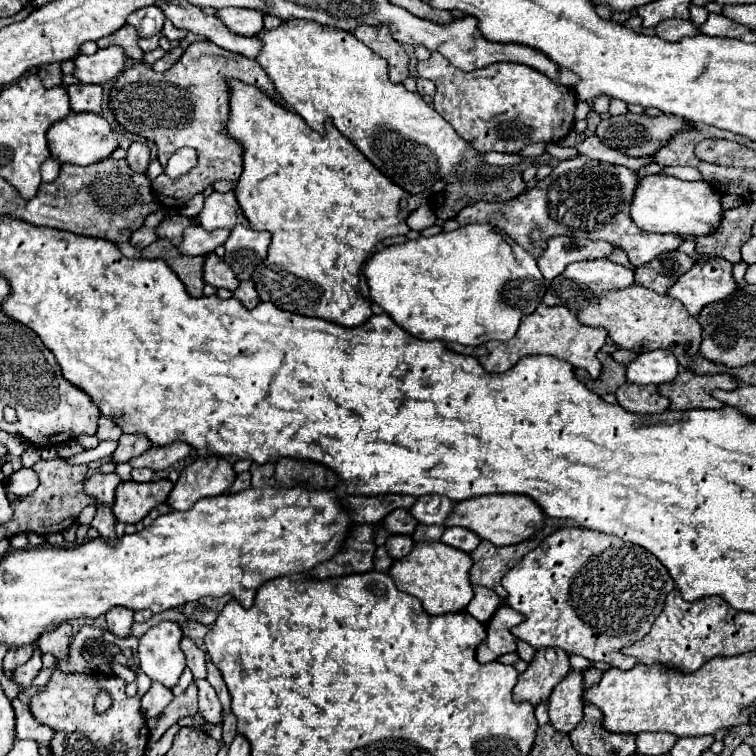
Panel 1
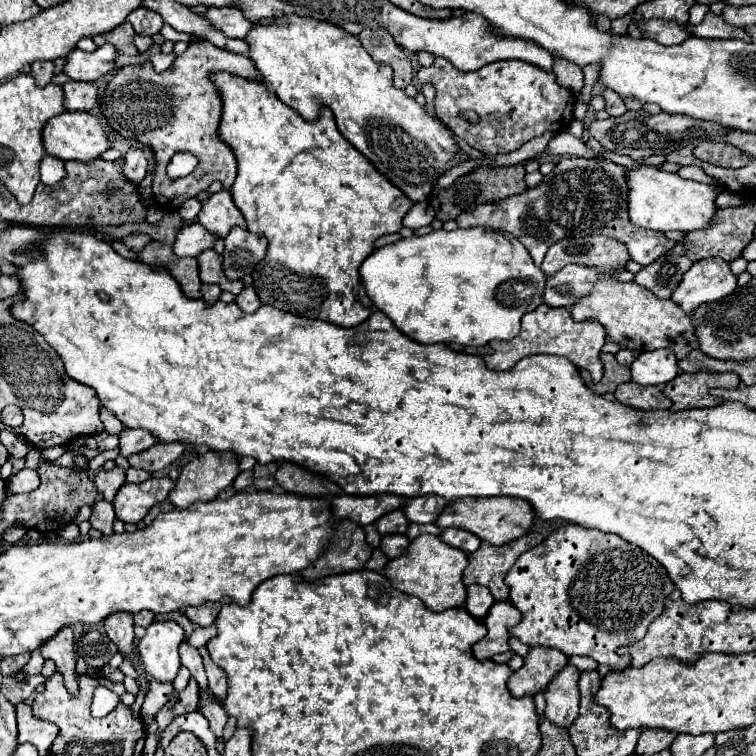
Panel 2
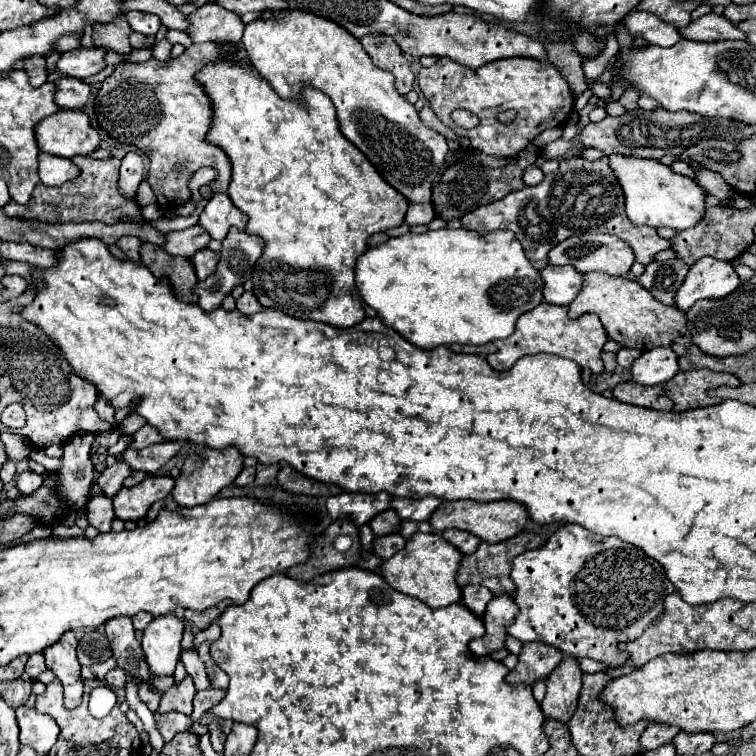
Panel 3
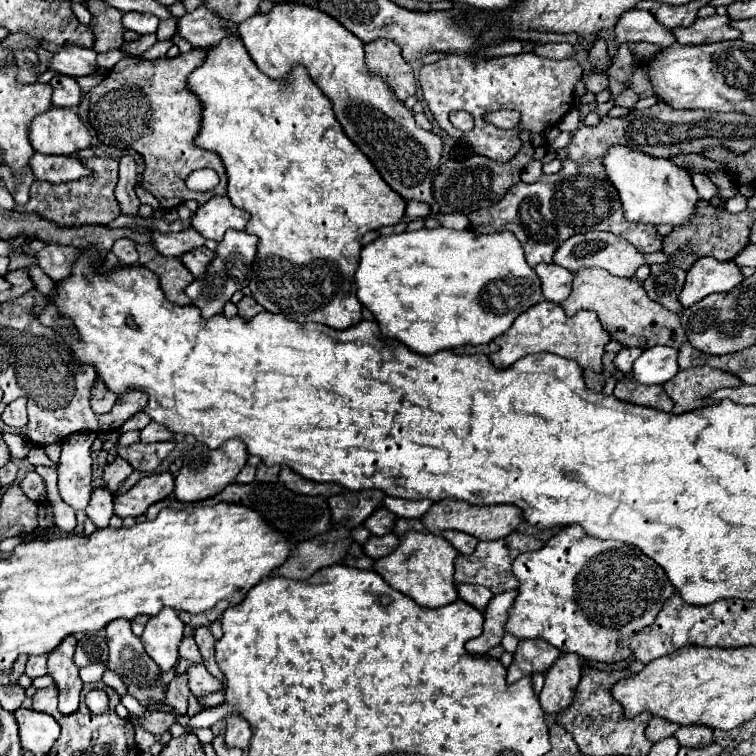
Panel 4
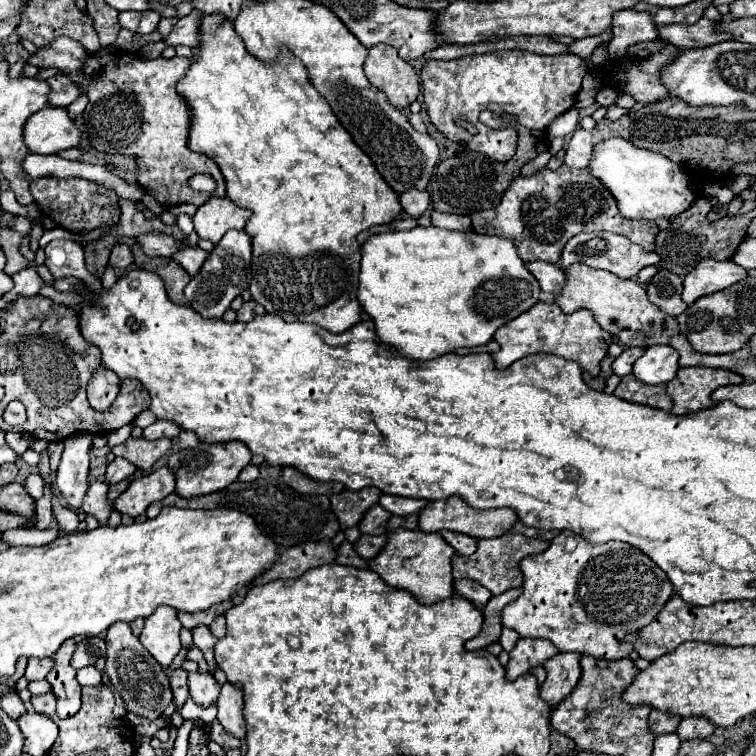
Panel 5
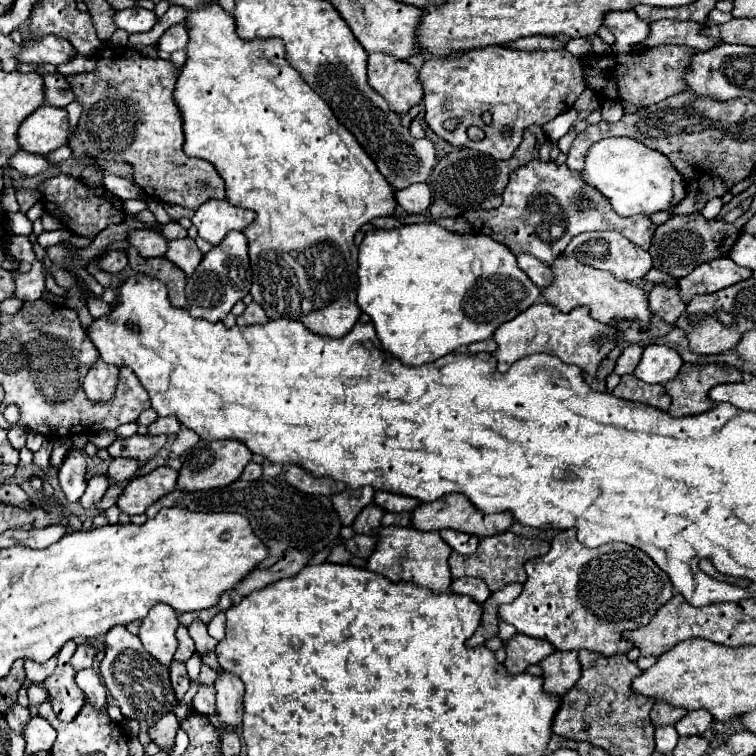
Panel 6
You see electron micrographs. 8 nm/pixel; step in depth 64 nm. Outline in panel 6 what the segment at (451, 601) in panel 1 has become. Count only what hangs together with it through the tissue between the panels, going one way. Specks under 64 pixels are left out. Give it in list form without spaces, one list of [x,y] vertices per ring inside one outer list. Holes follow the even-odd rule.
[[[384,526],[380,530],[380,542],[376,552],[368,558],[368,570],[386,576],[390,582],[412,582],[416,586],[424,586],[436,594],[446,594],[452,584],[448,556],[452,548],[440,538],[438,532],[420,532],[416,528],[402,526]]]

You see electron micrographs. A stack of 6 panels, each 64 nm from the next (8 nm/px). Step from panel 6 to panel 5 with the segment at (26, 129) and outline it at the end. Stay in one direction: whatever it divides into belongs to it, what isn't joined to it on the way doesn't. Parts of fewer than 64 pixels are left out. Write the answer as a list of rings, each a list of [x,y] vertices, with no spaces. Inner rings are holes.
[[[48,106],[28,118],[24,126],[24,142],[30,152],[58,154],[68,148],[78,148],[82,130],[70,118],[66,108]]]

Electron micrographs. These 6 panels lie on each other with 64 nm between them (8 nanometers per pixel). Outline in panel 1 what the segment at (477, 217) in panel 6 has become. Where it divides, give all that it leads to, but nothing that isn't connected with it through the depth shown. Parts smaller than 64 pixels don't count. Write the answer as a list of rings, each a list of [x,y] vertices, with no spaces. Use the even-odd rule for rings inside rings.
[[[576,156],[560,162],[548,178],[538,182],[528,194],[520,194],[508,202],[476,202],[458,212],[456,222],[464,224],[492,224],[500,232],[508,234],[524,250],[538,256],[544,242],[550,236],[574,236],[590,240],[606,240],[612,246],[622,248],[630,262],[638,268],[650,262],[660,252],[678,250],[682,244],[680,236],[648,234],[640,230],[632,216],[630,204],[638,186],[638,174],[624,166],[592,160],[588,156]]]

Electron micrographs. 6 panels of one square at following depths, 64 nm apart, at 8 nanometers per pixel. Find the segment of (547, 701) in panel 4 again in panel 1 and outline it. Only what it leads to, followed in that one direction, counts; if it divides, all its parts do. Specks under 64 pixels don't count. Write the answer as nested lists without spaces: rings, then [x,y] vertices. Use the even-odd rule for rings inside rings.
[[[572,670],[552,692],[548,700],[548,716],[550,724],[564,734],[570,734],[576,724],[582,720],[582,692],[584,692],[584,674],[580,670]]]

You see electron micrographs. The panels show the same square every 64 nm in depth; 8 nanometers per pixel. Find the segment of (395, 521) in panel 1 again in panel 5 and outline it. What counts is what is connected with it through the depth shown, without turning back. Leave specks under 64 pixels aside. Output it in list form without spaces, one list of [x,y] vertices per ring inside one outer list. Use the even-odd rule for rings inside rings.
[[[376,504],[366,512],[366,516],[360,520],[358,528],[362,530],[362,534],[386,534],[388,520],[390,520],[390,512],[386,512],[384,508],[380,508]]]

